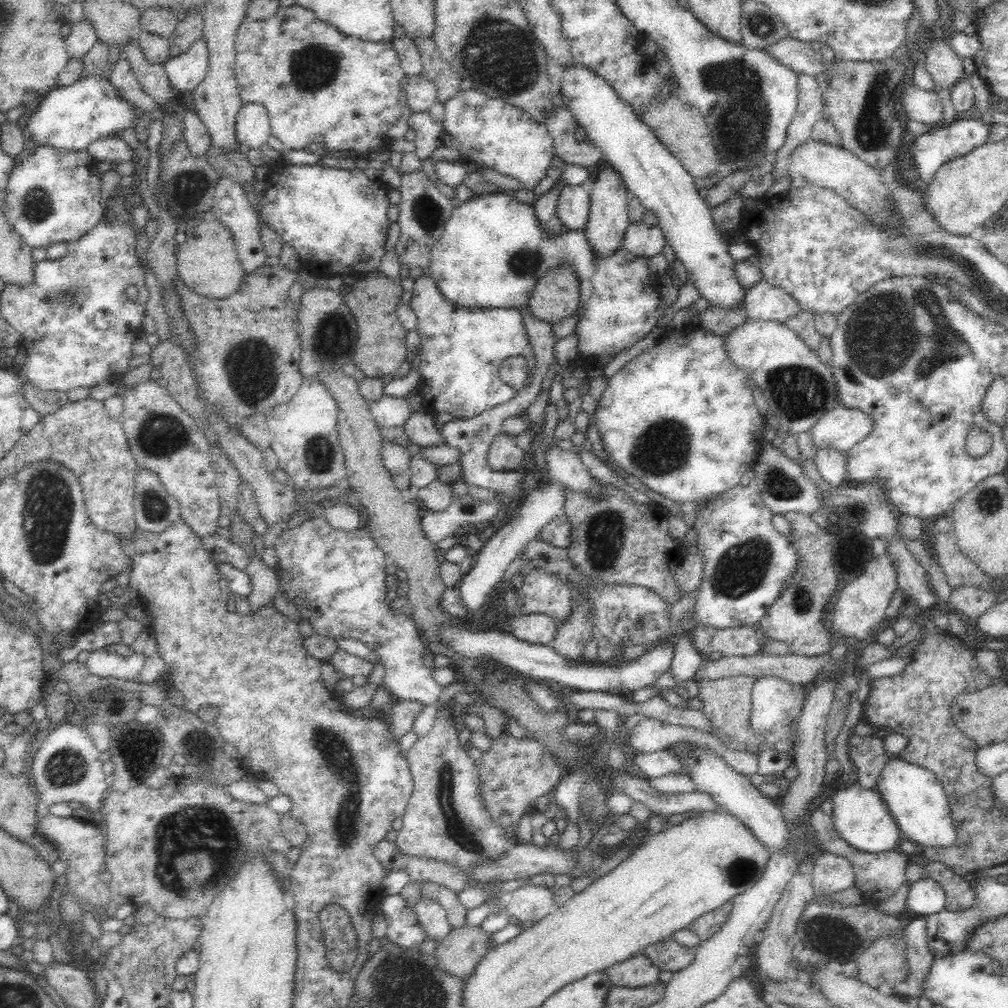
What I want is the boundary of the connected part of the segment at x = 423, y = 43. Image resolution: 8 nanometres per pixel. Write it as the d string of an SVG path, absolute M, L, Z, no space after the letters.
M432 37L414 38L423 63L423 75L437 88L437 101L446 102L461 91L460 75L442 59Z

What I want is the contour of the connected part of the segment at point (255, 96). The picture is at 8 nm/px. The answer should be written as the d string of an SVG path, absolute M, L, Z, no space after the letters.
M298 4L279 7L279 9L270 17L264 20L253 21L250 17L244 17L239 24L235 40L235 66L236 81L240 93L242 104L254 102L263 104L270 115L271 134L278 138L285 149L302 150L306 144L318 142L323 148L335 154L339 151L345 153L364 154L376 150L378 146L384 146L389 142L388 130L395 124L396 120L402 116L402 105L398 101L400 96L400 82L405 76L401 68L398 53L392 47L391 42L370 42L362 40L360 37L353 37L340 32L330 23L322 22L314 14L313 10L304 8Z

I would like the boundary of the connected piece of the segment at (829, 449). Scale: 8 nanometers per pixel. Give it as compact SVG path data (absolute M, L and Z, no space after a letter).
M834 445L820 447L817 450L814 462L822 478L833 487L848 483L847 476L847 453L836 449Z

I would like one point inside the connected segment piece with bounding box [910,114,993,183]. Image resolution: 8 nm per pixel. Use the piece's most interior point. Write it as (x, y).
(931, 150)

